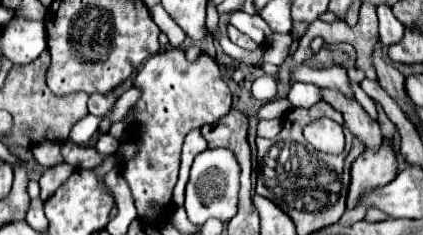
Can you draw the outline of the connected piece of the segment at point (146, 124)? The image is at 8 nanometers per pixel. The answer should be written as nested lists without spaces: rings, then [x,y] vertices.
[[[170,48],[158,52],[144,62],[134,86],[142,88],[142,98],[134,104],[140,152],[136,158],[122,164],[122,174],[132,190],[138,216],[146,218],[150,212],[150,200],[160,206],[168,206],[172,212],[172,190],[178,180],[180,150],[184,136],[192,128],[202,128],[220,116],[226,116],[232,104],[232,94],[222,78],[222,70],[214,58],[202,54],[196,62],[188,62],[184,50]]]

